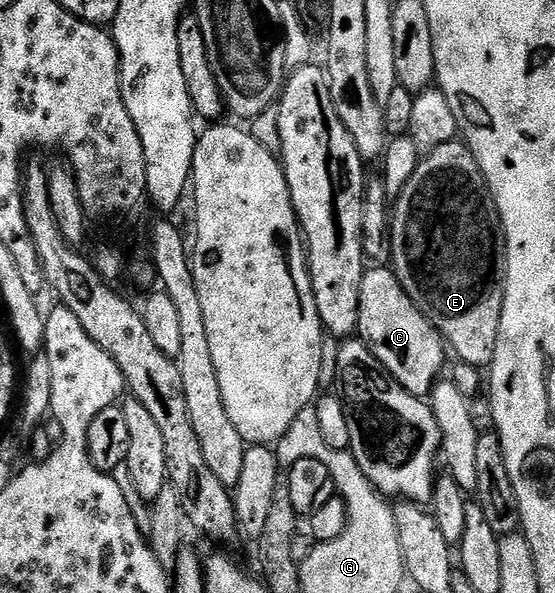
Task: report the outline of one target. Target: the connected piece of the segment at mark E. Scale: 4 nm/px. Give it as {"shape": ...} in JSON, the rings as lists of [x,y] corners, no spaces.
{"shape":[[[459,139],[446,142],[423,153],[420,165],[410,174],[410,182],[394,204],[392,222],[391,267],[406,294],[444,337],[449,349],[456,351],[457,361],[484,370],[494,358],[500,319],[504,309],[505,265],[498,243],[496,203],[488,192],[482,170],[467,144]]]}

